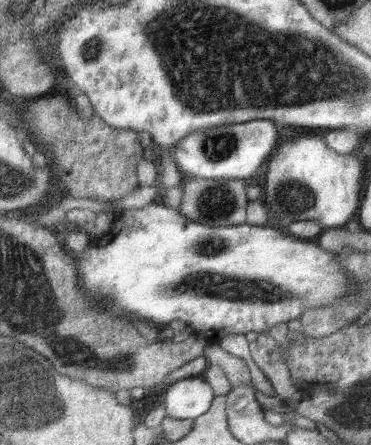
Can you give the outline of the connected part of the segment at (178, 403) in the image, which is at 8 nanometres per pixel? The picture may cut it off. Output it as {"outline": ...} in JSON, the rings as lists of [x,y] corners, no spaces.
{"outline":[[[194,376],[171,385],[165,398],[168,400],[170,416],[180,420],[196,420],[209,412],[217,395],[208,379]]]}

